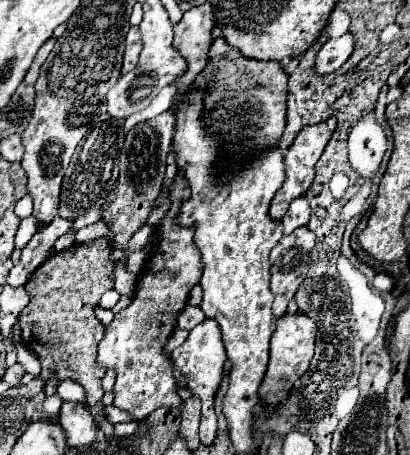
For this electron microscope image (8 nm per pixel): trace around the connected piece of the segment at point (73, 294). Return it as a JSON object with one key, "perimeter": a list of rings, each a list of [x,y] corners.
{"perimeter":[[[96,239],[90,243],[74,243],[70,249],[48,257],[26,283],[30,303],[20,313],[22,343],[38,355],[42,363],[40,379],[46,381],[50,371],[54,371],[58,379],[68,377],[80,383],[86,389],[90,413],[102,433],[106,433],[106,439],[112,437],[112,423],[104,419],[104,407],[100,403],[104,395],[100,381],[106,371],[96,363],[96,351],[104,335],[104,325],[96,319],[94,307],[102,293],[114,287],[112,271],[116,261],[110,259],[110,251],[112,245],[106,239]]]}

